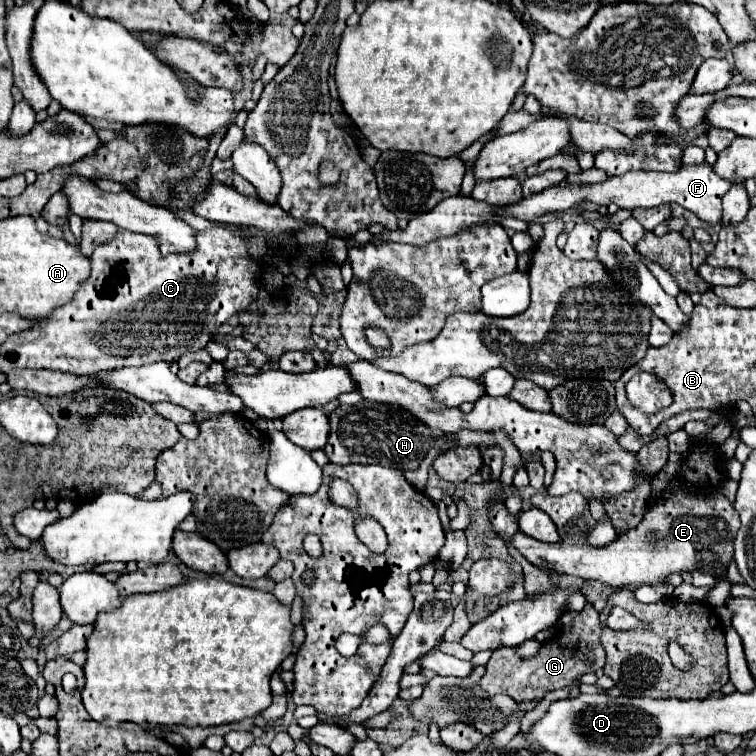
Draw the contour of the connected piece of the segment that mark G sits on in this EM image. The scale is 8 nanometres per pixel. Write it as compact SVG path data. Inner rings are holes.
M586 601L586 607L576 615L572 625L568 629L562 629L550 641L542 643L540 651L534 657L522 659L520 655L516 655L514 647L496 649L486 665L486 673L480 681L480 685L482 685L482 689L486 689L492 695L502 691L518 703L542 699L548 691L556 691L556 689L564 689L564 687L572 687L570 697L574 697L580 693L580 677L584 673L596 673L598 669L604 667L606 655L600 645L602 627L604 625L598 619L598 611L592 607L590 601ZM588 649L592 649L592 657L594 657L592 663L586 661Z

